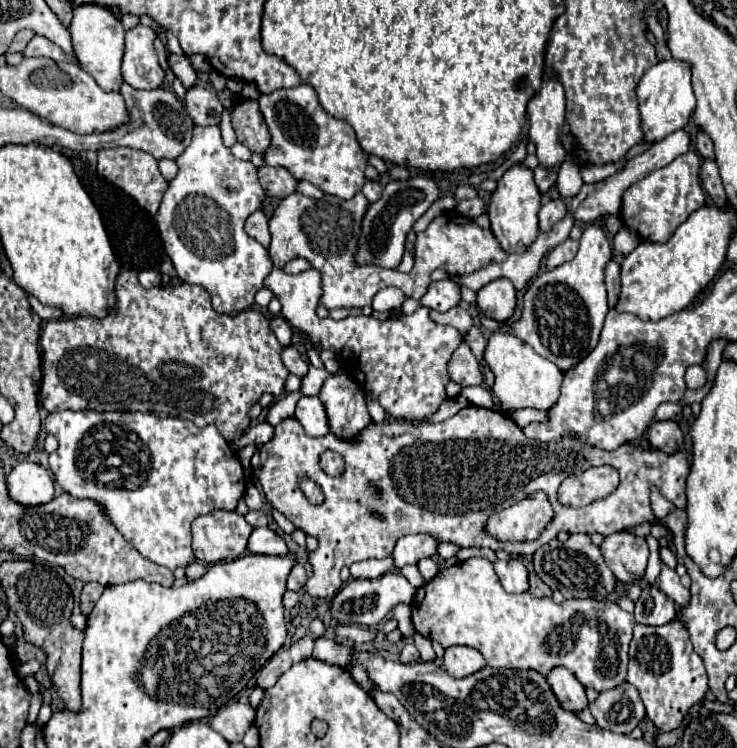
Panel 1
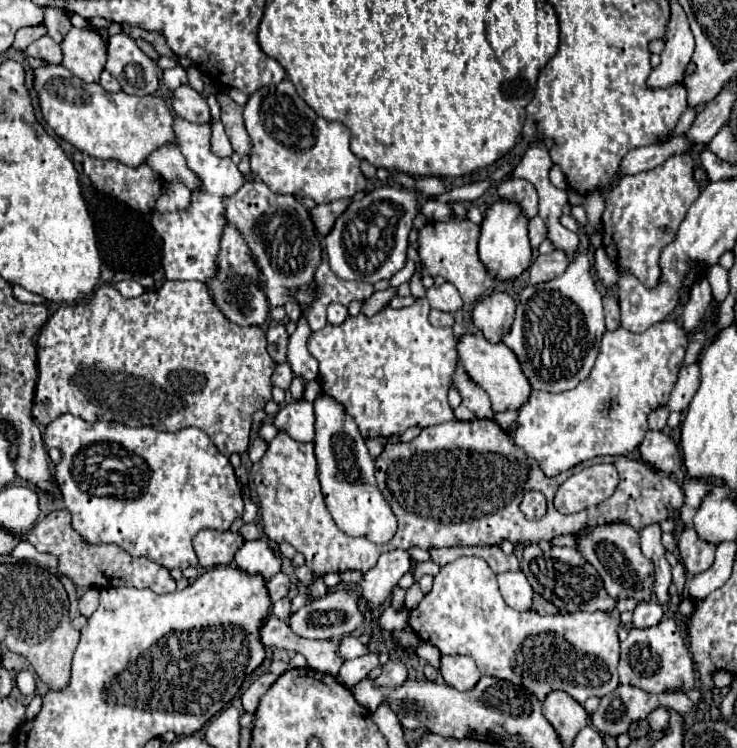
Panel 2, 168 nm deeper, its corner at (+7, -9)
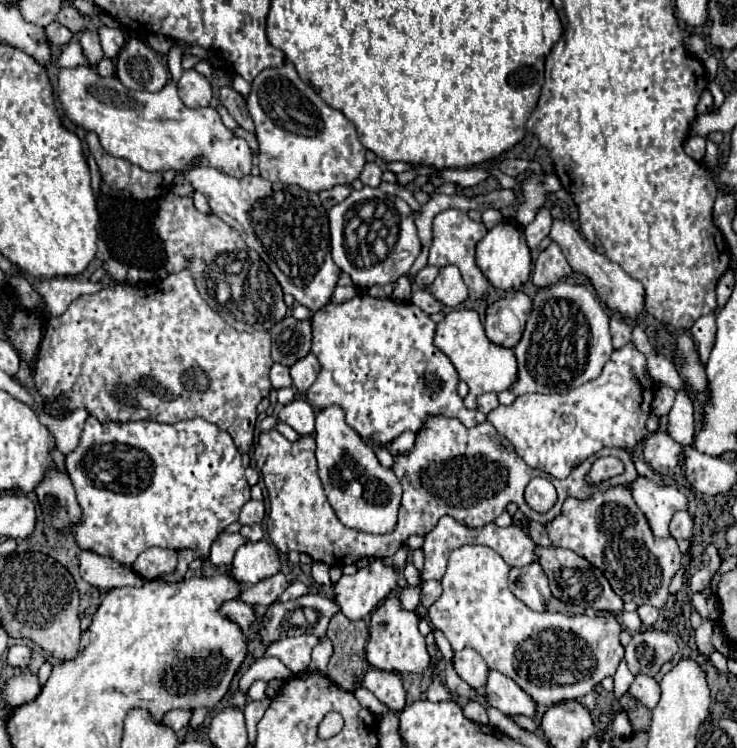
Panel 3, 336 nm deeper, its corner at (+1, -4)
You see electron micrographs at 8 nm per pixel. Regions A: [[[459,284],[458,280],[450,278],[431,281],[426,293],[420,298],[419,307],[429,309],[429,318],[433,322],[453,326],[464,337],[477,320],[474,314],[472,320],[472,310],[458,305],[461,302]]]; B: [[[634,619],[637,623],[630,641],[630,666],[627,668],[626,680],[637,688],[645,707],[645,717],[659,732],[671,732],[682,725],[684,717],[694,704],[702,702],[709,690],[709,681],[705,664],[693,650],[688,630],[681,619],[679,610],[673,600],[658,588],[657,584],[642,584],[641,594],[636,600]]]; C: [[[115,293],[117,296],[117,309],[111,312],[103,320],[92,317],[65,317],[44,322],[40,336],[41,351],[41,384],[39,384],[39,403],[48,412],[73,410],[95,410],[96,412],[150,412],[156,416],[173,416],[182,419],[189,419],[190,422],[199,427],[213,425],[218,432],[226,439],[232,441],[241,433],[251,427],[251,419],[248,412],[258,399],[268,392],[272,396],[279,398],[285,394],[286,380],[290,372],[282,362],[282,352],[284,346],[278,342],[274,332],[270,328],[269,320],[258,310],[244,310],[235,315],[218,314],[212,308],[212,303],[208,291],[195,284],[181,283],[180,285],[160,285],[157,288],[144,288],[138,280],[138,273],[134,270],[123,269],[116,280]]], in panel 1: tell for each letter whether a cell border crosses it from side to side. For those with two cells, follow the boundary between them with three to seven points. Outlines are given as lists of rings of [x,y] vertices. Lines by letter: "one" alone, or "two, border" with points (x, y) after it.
A: two, border (457, 305), (442, 312), (436, 310), (429, 311)
B: two, border (677, 618), (661, 625), (637, 623)
C: one

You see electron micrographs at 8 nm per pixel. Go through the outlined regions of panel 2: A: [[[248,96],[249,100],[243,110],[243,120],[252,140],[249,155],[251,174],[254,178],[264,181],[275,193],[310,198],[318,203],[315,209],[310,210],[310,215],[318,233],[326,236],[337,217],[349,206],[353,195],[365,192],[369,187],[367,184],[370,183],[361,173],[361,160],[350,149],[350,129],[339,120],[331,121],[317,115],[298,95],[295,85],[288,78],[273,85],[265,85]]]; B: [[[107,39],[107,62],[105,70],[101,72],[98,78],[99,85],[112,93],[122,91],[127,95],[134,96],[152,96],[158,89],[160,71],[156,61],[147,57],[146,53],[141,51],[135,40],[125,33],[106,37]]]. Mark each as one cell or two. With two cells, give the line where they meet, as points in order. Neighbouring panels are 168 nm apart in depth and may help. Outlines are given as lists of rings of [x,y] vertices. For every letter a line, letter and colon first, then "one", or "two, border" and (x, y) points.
A: two, border (349, 200), (340, 198), (318, 204)
B: two, border (105, 70), (117, 81), (121, 90)

